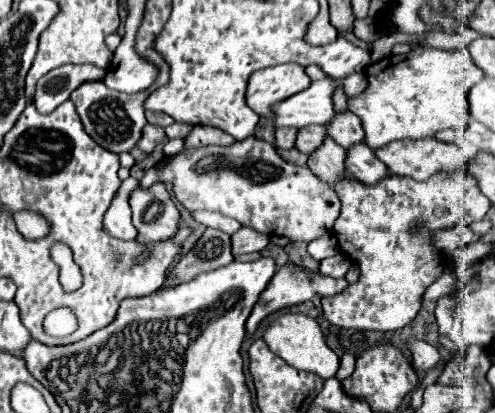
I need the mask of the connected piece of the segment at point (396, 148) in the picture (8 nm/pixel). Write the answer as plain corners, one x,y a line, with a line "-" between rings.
436,138
398,140
398,142
392,142
392,144
384,146
382,150
376,150
374,154
386,164
386,168
390,168
392,174
410,176
414,180
426,180
438,170
464,170
466,172
466,162
468,162
468,158
460,152
460,148
456,144
438,142

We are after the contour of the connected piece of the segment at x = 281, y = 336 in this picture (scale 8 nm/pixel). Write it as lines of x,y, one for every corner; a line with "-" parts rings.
292,312
282,314
274,322
270,322
270,326
264,330
262,338
276,356
280,356
282,360
286,360
290,366
294,366
298,370
314,372
324,380
336,376
336,372
338,372
340,358
334,354
334,350
328,348
318,322
306,314
292,314

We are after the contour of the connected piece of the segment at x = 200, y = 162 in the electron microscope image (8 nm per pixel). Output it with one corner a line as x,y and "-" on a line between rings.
256,136
234,142
232,146
182,150
164,168
147,170
138,187
147,189
156,180
172,184
176,200
190,212
214,210
256,232
276,234
288,240
310,242
330,232
340,214
340,200
328,184
322,184
308,168
282,160
272,144

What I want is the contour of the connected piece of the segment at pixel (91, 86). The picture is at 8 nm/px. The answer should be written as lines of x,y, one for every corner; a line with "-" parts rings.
86,82
72,92
70,100
76,104
78,116
88,136
96,140
96,144
100,144
102,148
114,154
120,154
120,152
130,152
136,146
140,132
146,126
142,104
148,94
150,94
148,90
138,94
122,94
122,92
114,92
106,88
104,82

